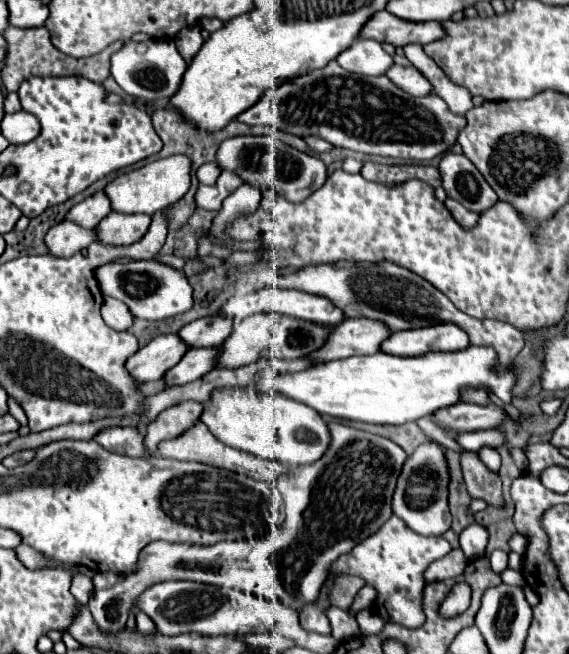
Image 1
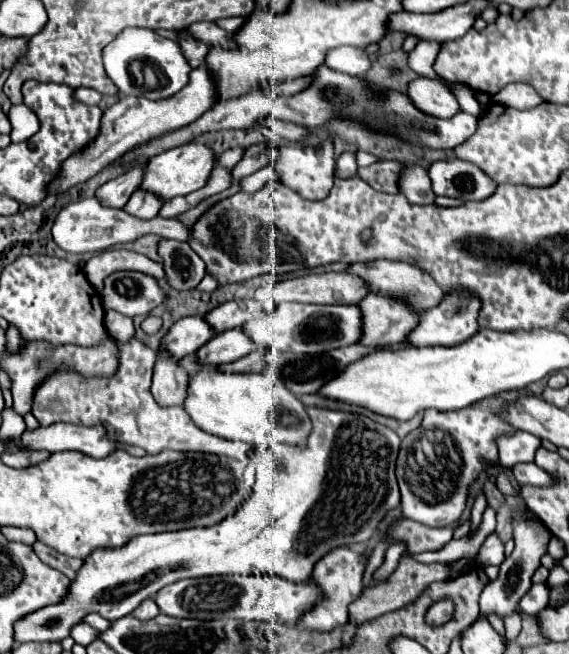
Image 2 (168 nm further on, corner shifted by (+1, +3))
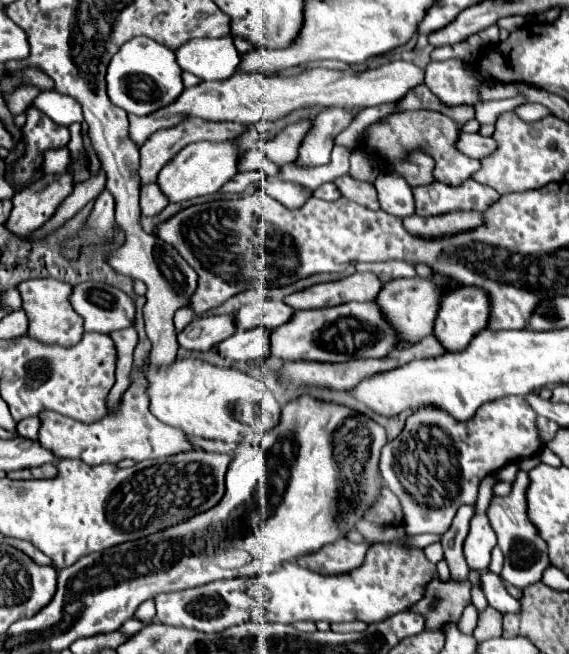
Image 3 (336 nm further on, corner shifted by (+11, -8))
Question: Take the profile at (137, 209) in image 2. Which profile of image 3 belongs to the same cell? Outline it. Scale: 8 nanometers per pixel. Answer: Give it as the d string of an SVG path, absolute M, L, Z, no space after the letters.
M145 184L141 188L141 214L145 216L155 216L159 214L165 206L169 204L169 200L165 200L165 194L161 192L161 188L157 188L157 184Z

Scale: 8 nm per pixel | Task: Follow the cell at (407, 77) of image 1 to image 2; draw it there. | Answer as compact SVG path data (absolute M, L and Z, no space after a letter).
M415 77L407 83L407 91L411 91L411 101L425 113L435 117L453 117L459 111L459 103L449 91L447 85L427 77Z

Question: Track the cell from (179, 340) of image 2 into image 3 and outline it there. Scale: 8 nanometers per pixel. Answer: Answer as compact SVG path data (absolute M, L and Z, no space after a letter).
M219 314L219 316L211 316L211 318L193 318L191 324L179 332L177 342L179 346L187 348L187 350L209 350L215 344L219 344L221 340L233 336L235 328L235 316L227 316L227 314Z

